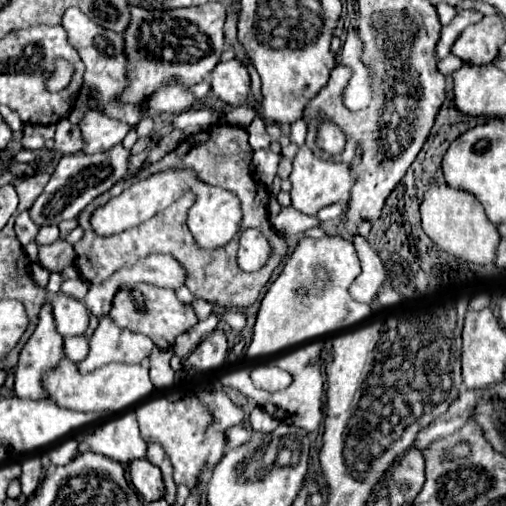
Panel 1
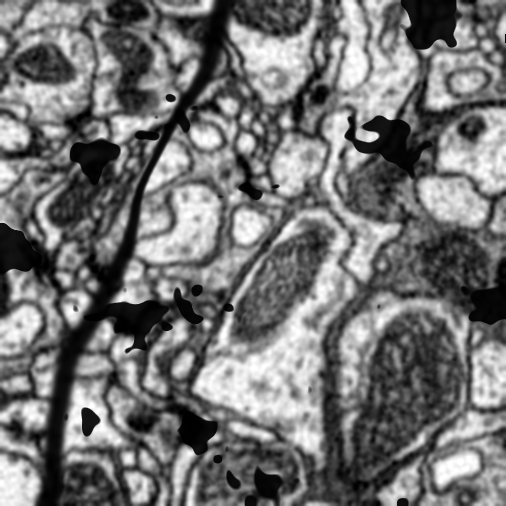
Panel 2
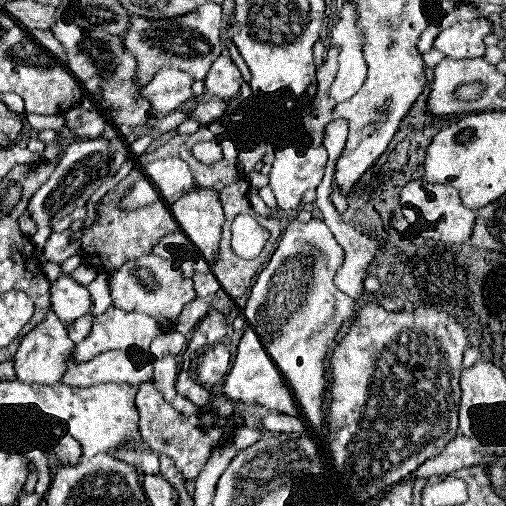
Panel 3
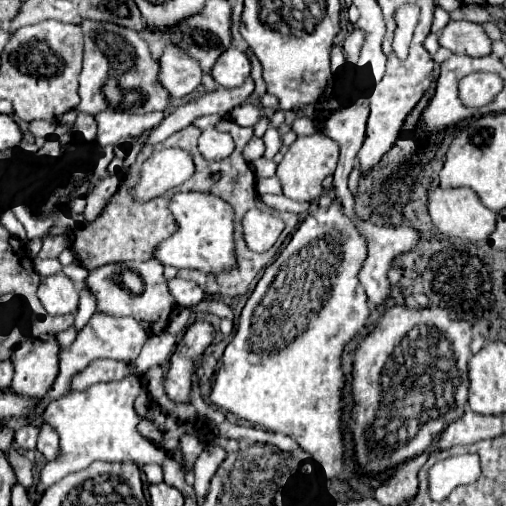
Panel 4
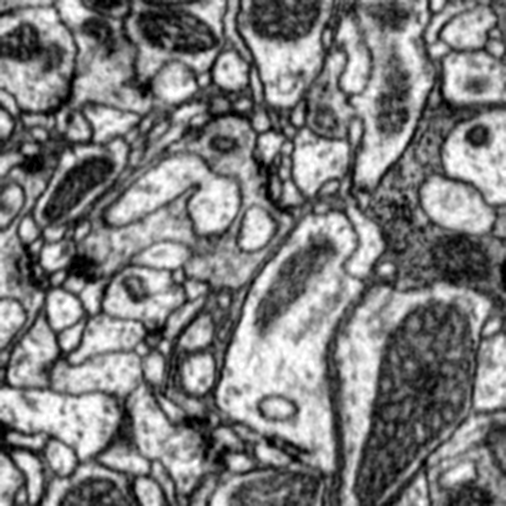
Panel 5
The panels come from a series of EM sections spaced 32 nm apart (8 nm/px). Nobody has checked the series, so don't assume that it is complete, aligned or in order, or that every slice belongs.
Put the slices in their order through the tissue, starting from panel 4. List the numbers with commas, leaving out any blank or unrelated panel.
4, 2, 3, 5, 1

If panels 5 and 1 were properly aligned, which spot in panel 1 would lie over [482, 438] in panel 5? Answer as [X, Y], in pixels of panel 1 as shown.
[475, 414]

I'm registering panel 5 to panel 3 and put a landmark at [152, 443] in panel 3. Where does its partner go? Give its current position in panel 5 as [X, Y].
[145, 449]

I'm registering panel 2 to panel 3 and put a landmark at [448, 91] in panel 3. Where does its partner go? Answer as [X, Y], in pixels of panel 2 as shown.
[446, 82]

